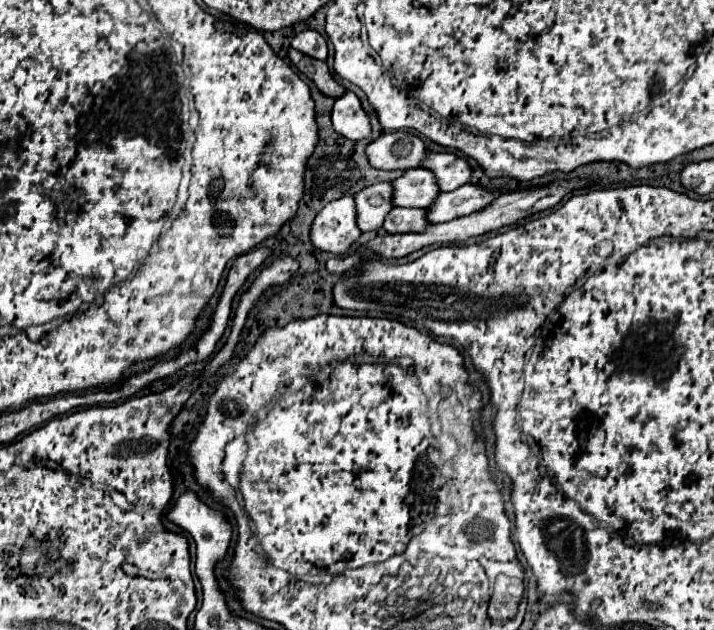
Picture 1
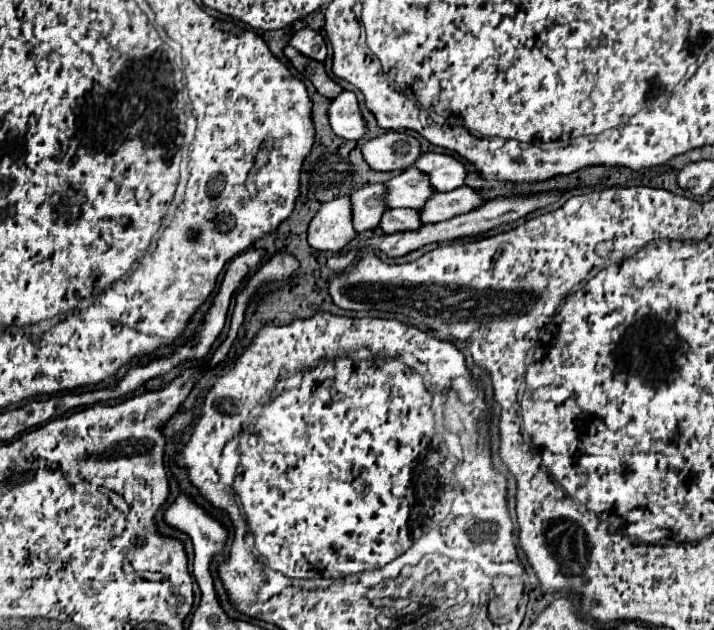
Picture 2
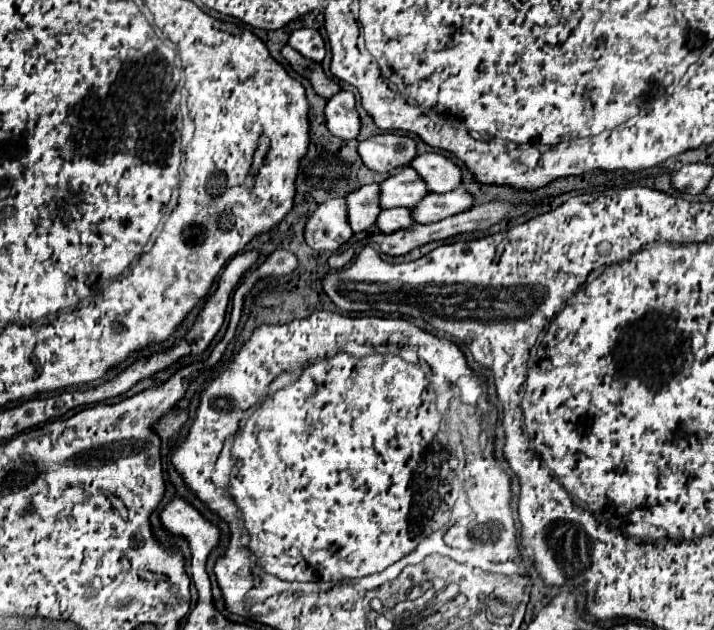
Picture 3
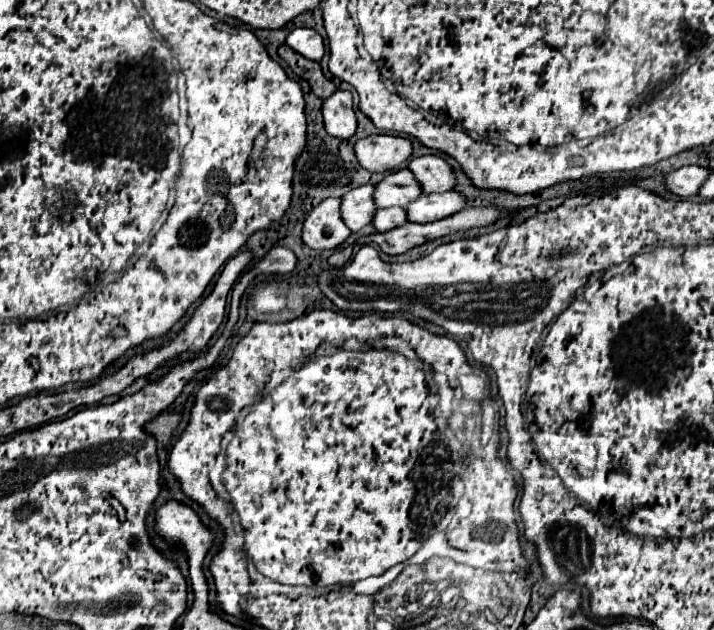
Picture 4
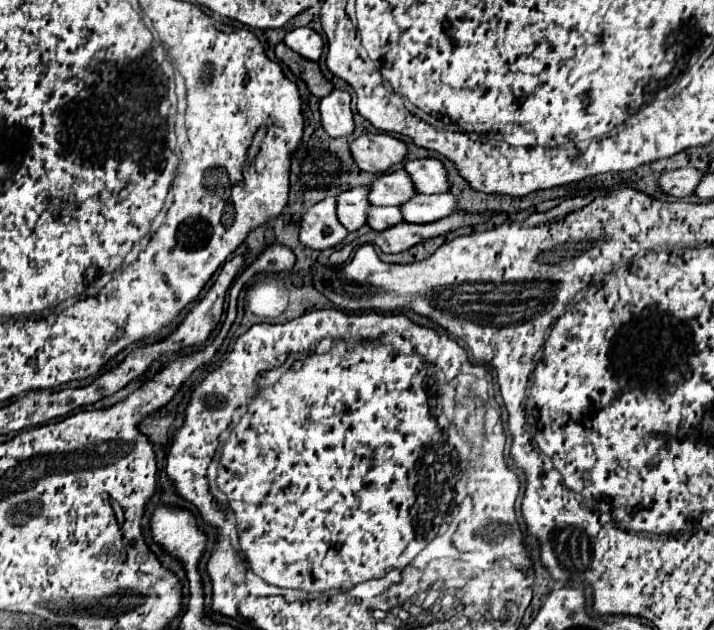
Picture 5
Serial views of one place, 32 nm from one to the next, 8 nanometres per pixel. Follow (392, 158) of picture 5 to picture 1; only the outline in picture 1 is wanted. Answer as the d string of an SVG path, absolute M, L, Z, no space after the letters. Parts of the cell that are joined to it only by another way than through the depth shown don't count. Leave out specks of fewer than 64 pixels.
M386 132L366 146L366 156L372 168L378 170L410 170L418 168L428 150L408 132Z

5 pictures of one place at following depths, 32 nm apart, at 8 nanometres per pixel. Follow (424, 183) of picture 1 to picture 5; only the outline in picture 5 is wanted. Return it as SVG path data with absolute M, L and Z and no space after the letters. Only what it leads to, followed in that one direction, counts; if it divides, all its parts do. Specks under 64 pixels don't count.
M402 168L382 174L368 188L370 188L368 202L372 206L398 206L416 194L410 176Z

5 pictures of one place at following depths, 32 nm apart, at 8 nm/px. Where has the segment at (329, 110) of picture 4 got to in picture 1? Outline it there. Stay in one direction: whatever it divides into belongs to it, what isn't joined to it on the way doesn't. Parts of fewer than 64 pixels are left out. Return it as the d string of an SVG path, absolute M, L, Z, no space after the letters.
M344 92L336 98L332 106L332 126L348 140L362 140L370 136L370 120L354 92Z

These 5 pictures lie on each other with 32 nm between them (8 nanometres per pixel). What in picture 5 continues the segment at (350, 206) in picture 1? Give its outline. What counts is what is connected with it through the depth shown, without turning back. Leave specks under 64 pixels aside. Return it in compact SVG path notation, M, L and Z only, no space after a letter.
M324 198L300 218L300 242L314 250L334 248L346 238L346 228L336 218L336 200Z

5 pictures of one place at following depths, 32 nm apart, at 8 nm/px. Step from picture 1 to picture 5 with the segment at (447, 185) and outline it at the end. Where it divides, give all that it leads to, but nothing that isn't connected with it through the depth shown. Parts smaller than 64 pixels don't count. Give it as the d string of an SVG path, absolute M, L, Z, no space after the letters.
M422 158L410 160L404 164L408 176L412 176L412 184L420 194L442 194L448 192L448 176L440 160Z

